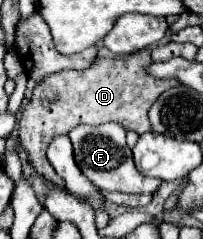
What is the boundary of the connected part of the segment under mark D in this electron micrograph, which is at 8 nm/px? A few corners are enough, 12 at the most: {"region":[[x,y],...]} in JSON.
{"region":[[150,49],[58,71],[22,109],[34,171],[52,137],[116,121],[148,133],[148,109],[178,79],[152,77]]}

